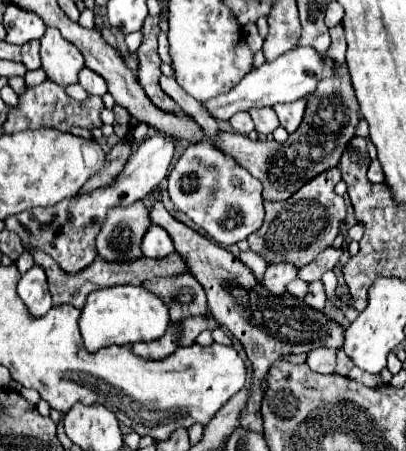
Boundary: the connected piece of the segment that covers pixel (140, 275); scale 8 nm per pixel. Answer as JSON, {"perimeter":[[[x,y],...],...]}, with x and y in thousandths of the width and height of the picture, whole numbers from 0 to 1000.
{"perimeter":[[[86,552],[71,557],[81,565],[81,579],[86,588],[96,588],[111,610],[116,610],[116,627],[121,627],[121,645],[126,645],[126,659],[131,659],[131,681],[145,681],[145,676],[180,676],[190,685],[200,685],[209,676],[209,663],[224,645],[234,641],[249,641],[249,636],[278,636],[278,632],[347,632],[352,623],[362,619],[382,619],[382,614],[426,614],[426,610],[446,610],[446,605],[461,605],[466,592],[461,583],[451,579],[451,570],[441,561],[421,561],[416,570],[406,574],[337,574],[337,583],[249,583],[249,574],[229,579],[209,601],[195,601],[190,610],[160,610],[140,583],[131,574],[121,574],[121,565],[111,565],[101,552]]]}

